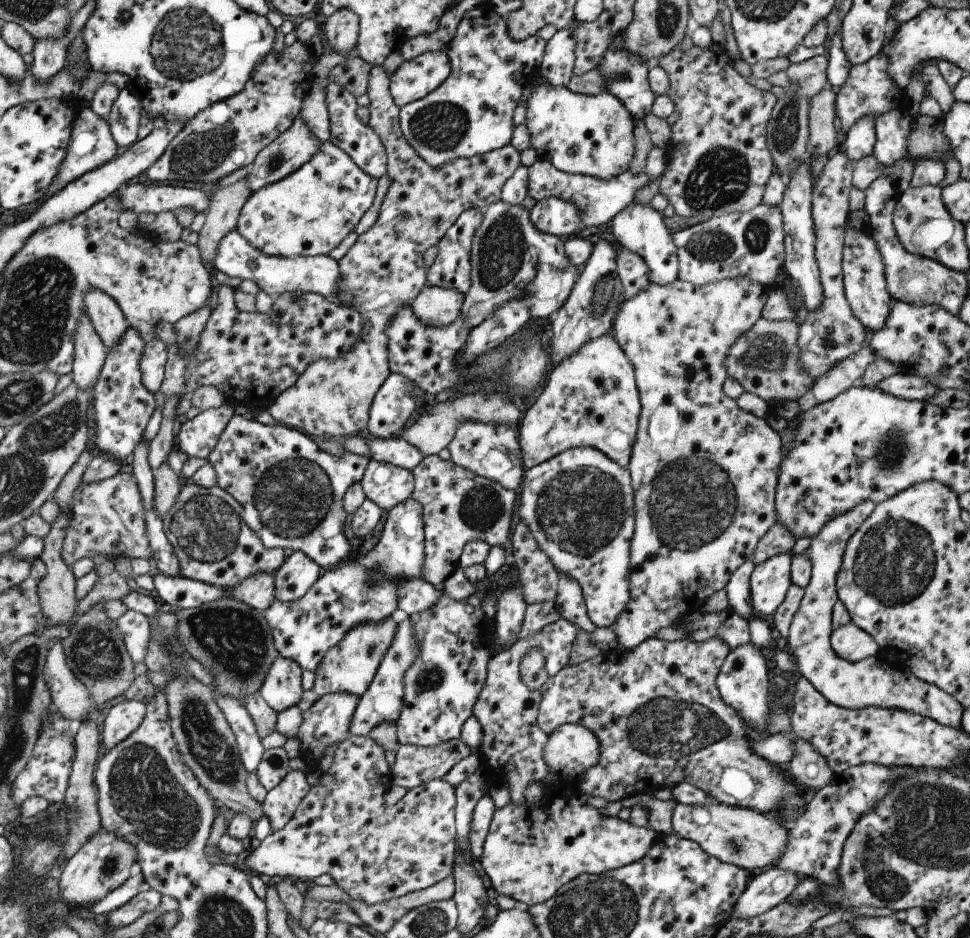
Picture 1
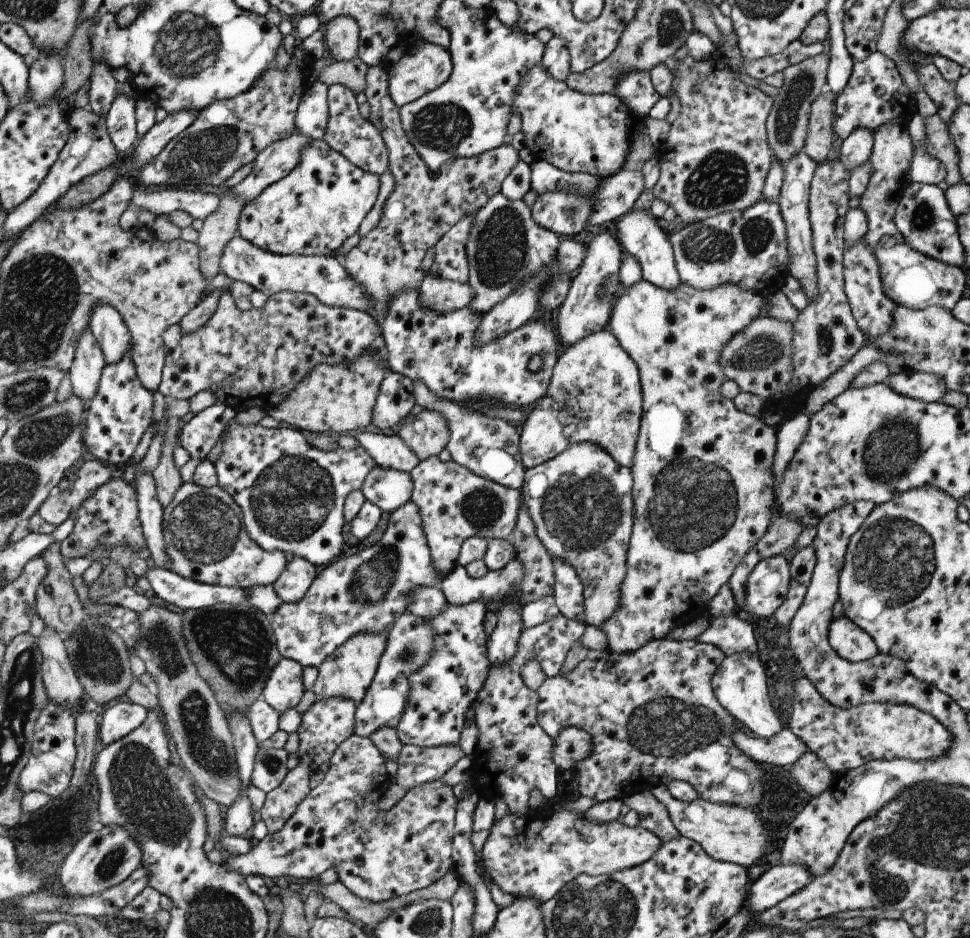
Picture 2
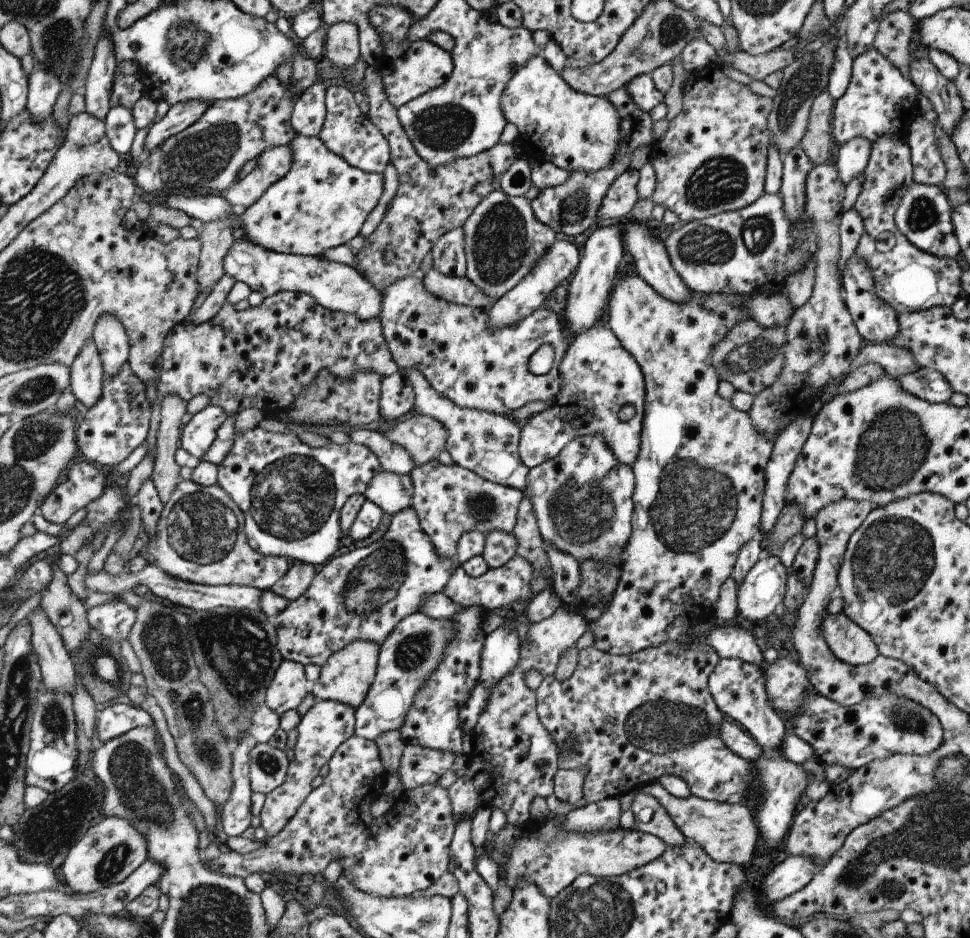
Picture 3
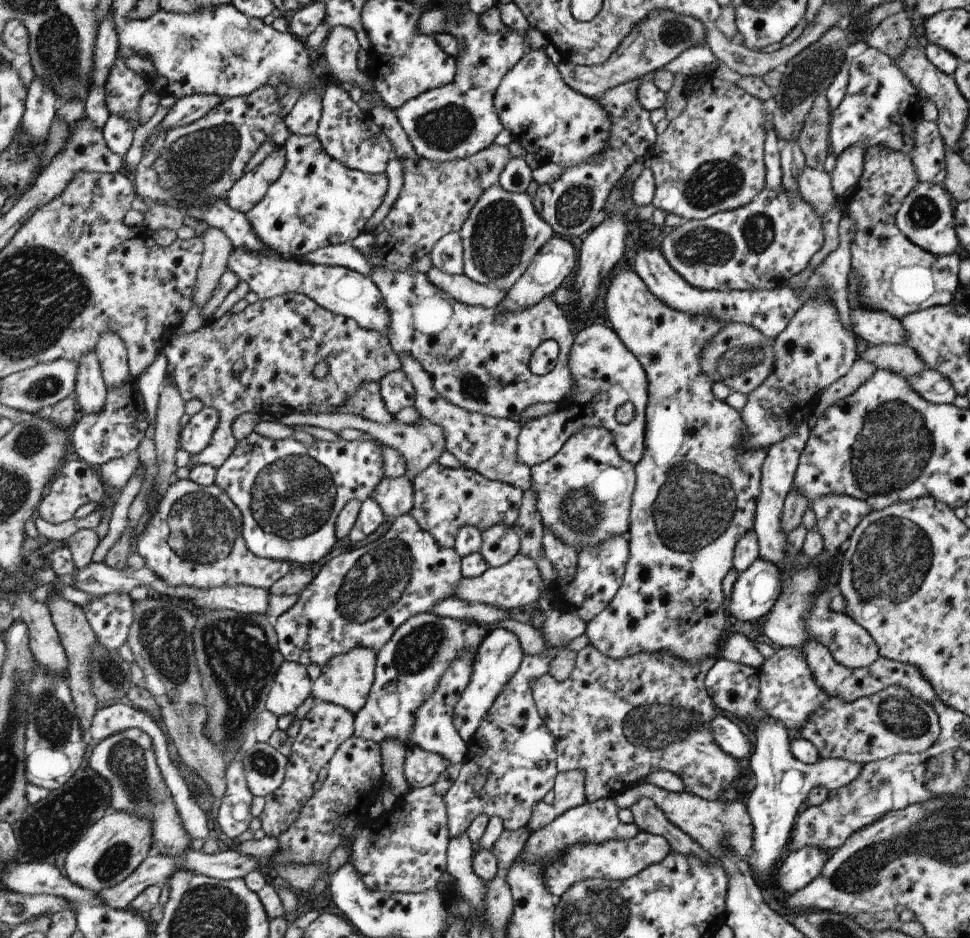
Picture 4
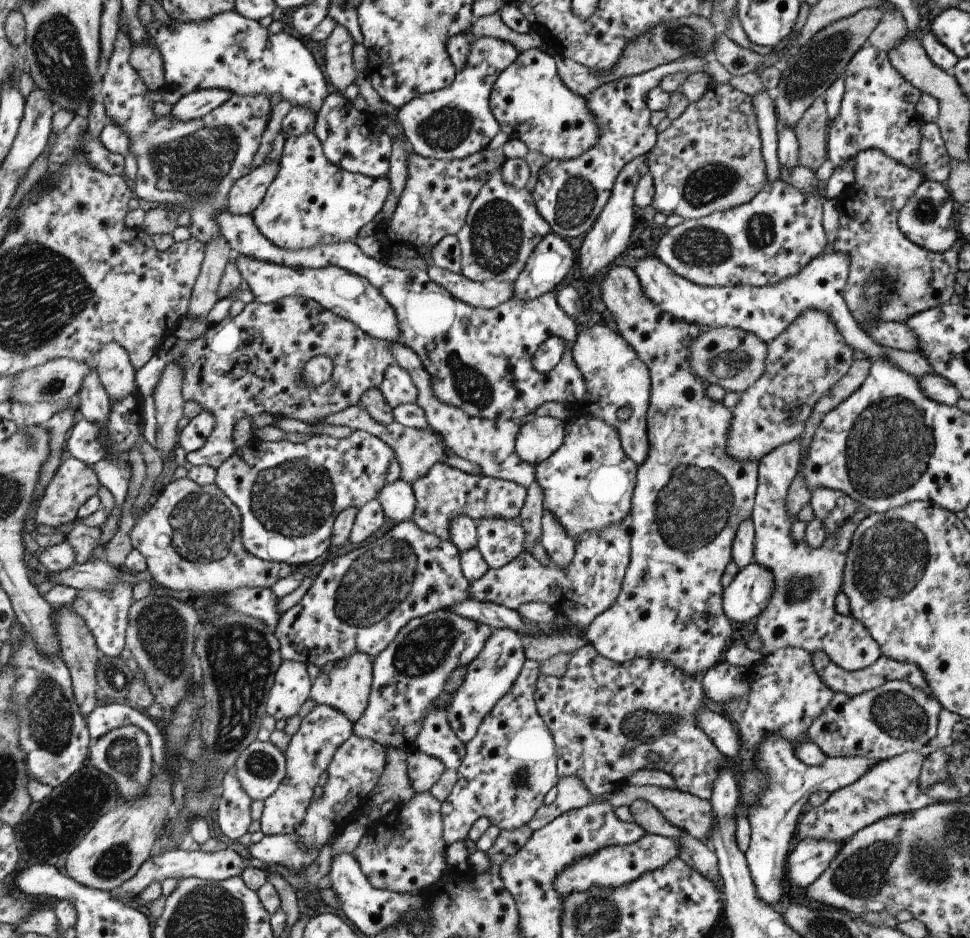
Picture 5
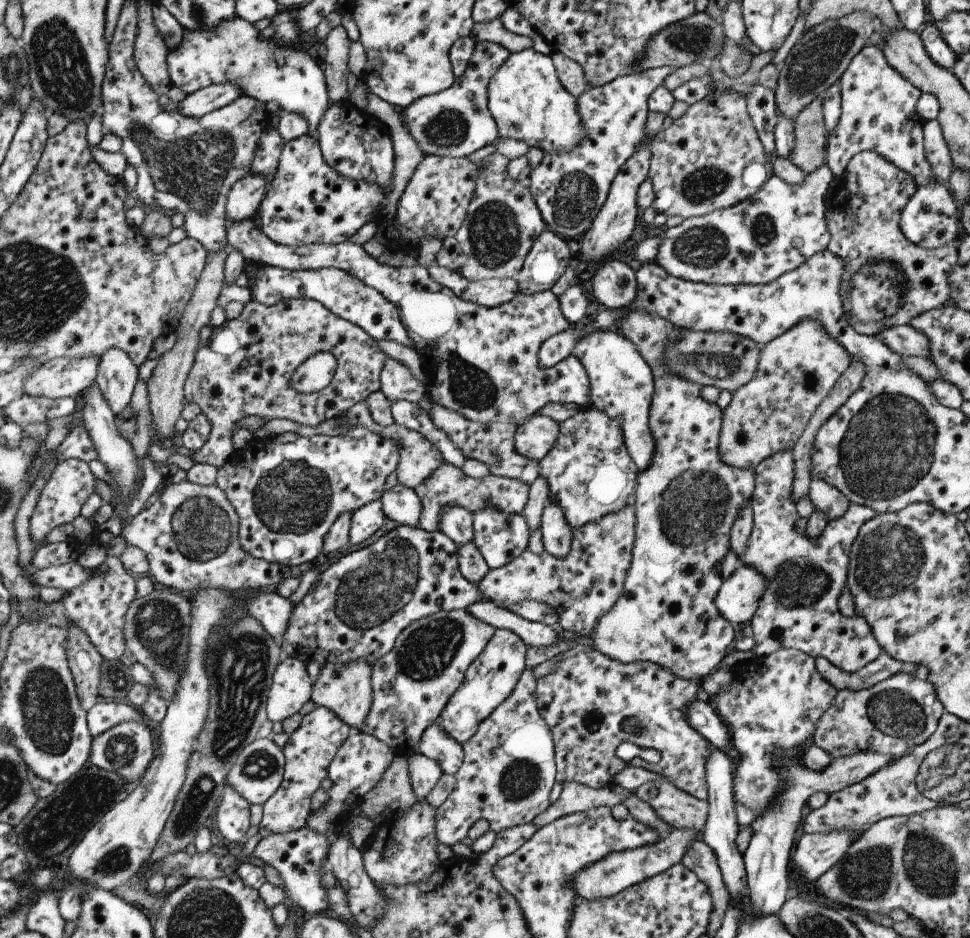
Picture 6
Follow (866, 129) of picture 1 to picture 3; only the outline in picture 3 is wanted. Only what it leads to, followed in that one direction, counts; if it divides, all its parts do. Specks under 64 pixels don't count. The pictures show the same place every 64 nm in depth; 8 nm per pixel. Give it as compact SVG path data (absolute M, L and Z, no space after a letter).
M855 136L841 143L837 150L837 159L834 162L839 180L844 186L855 177L856 174L863 172L870 153L870 140Z

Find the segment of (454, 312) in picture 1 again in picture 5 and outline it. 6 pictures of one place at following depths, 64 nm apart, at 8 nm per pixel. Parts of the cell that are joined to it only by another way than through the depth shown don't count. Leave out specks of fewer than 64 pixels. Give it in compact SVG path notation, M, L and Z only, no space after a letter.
M430 263L426 273L429 280L464 303L490 309L512 298L512 283L474 282L461 273L455 274Z

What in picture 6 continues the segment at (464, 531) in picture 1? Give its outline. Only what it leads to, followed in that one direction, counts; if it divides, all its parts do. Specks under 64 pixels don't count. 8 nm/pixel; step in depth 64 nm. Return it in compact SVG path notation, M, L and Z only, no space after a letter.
M445 462L441 463L413 490L418 496L421 507L416 526L430 533L433 531L439 532L438 526L444 507L463 507L473 514L484 505L490 505L498 509L499 512L515 515L521 512L528 497L528 486L520 480L495 475L486 475L483 478L476 479L466 476L461 472L461 469Z

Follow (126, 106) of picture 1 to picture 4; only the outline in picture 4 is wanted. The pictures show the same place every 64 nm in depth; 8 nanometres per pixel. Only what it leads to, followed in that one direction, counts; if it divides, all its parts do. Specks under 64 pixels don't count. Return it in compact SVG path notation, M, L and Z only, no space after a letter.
M108 113L105 124L100 128L107 148L121 157L129 150L134 124L121 115Z

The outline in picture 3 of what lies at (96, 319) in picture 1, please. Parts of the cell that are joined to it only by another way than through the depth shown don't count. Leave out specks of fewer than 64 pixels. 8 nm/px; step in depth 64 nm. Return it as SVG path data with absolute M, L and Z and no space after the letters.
M107 313L96 320L92 332L90 338L96 346L104 376L115 376L128 358L128 336L124 326L116 316Z

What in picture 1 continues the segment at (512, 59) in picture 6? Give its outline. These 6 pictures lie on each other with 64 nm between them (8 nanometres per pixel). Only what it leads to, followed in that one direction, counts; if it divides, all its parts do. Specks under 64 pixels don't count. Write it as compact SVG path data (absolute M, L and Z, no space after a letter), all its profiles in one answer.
M540 73L531 78L529 87L531 90L525 102L524 124L529 134L529 148L533 148L537 159L549 162L560 172L591 176L600 180L609 180L628 171L634 151L634 119L626 113L623 104L615 96L605 91L597 95L574 94L566 86L547 84Z

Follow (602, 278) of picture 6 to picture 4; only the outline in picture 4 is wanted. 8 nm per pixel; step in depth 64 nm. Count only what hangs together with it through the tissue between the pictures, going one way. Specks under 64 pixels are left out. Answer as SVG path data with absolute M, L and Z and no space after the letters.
M619 272L606 286L604 303L606 308L605 323L619 337L625 348L635 356L643 367L647 379L647 402L644 410L644 439L641 458L634 464L634 489L630 498L628 557L617 592L606 604L606 607L598 612L584 630L589 644L593 645L601 654L612 659L622 659L638 652L671 651L677 659L683 659L684 663L696 663L707 657L716 658L716 644L723 638L727 627L727 616L722 610L721 581L732 568L732 554L739 538L753 528L757 497L760 491L760 468L763 464L768 449L744 449L740 445L740 437L744 434L744 422L740 414L732 409L725 401L719 400L712 393L712 380L701 370L700 352L708 340L715 336L727 322L709 315L688 315L684 312L673 310L664 302L656 299L648 290L645 282L635 272Z

